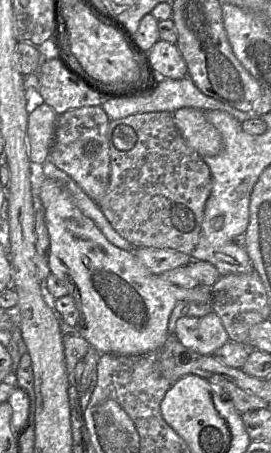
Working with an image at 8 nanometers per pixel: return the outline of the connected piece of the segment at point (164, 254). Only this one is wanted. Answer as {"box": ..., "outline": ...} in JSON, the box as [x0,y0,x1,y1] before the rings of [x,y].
{"box":[134,248,191,275],"outline":[[[136,248],[134,255],[148,271],[156,275],[186,266],[191,261],[190,255],[173,249]]]}

